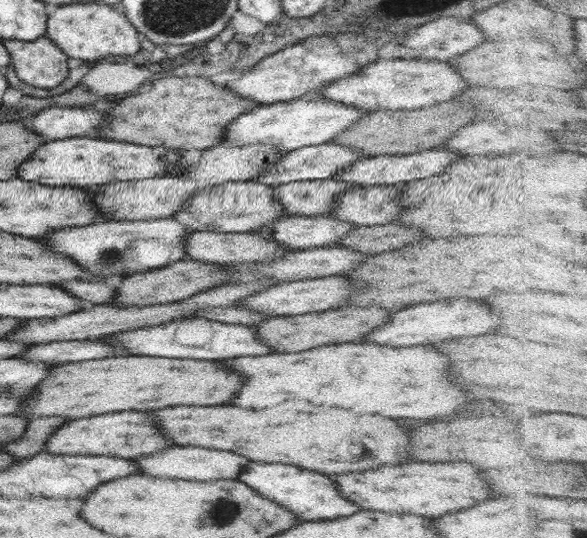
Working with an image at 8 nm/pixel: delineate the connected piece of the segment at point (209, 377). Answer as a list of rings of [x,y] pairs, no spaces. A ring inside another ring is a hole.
[[[121,354],[82,362],[52,366],[46,380],[38,384],[18,416],[30,420],[44,416],[88,418],[122,410],[154,410],[166,406],[216,406],[230,404],[242,390],[242,374],[222,362],[198,361],[191,358],[164,358]],[[172,392],[172,398],[170,398]]]

